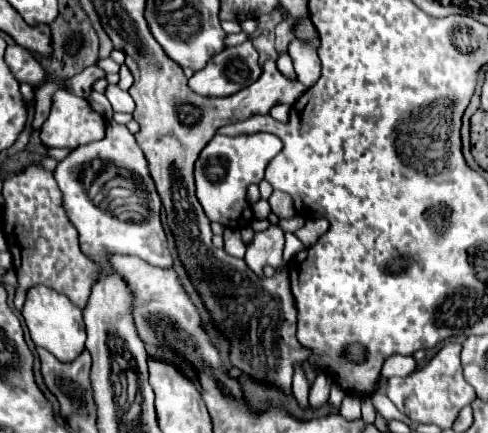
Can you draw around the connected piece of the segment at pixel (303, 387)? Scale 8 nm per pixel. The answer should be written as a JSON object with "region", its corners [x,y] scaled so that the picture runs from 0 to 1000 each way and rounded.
{"region":[[[605,841],[605,868],[600,868],[600,915],[613,933],[617,947],[629,947],[633,942],[633,928],[629,928],[629,910],[633,910],[633,887],[621,868],[621,859],[613,859],[617,841]]]}

